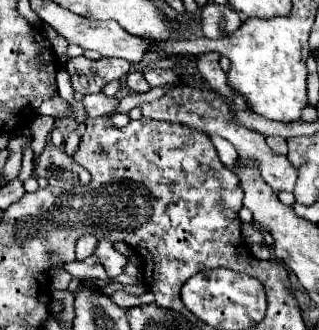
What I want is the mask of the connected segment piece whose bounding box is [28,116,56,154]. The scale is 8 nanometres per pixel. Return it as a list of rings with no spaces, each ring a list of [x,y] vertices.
[[[36,116],[36,118],[28,124],[28,128],[32,130],[32,136],[34,136],[34,142],[32,142],[34,154],[40,154],[42,148],[46,146],[46,138],[48,138],[48,134],[52,132],[54,122],[56,122],[54,116]]]

